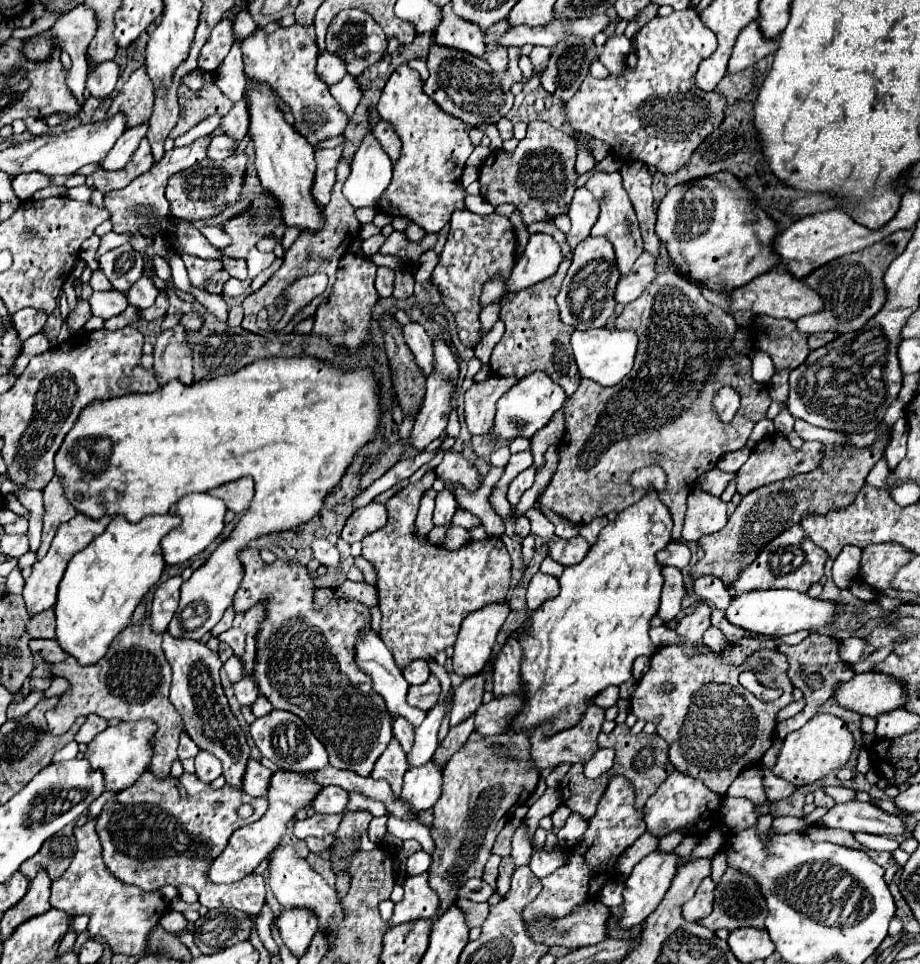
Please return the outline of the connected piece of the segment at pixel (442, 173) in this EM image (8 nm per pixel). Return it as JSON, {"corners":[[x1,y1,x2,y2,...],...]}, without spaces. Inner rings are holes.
{"corners":[[405,63,391,73,377,103,377,111,395,127,403,141,401,155,393,163,391,185,383,193,383,199,379,199,379,213,389,217,407,217,425,229,425,233,441,231,451,221,453,211,465,209,461,173,473,151,467,127,427,99,419,73]]}

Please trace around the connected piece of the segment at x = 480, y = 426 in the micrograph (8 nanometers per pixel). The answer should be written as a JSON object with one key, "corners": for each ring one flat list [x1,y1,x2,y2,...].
{"corners":[[489,375,483,383,473,383,465,393,465,423,471,435,489,435,495,419,495,403,519,379]]}

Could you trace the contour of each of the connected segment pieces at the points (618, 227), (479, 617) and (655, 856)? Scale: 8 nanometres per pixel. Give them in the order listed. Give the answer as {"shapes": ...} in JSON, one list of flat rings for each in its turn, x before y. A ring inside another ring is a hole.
{"shapes":[[[593,171,593,175,589,177,589,181,585,183,585,187,595,195,595,199,599,201,601,213,597,223,591,229,591,235,603,235,613,243,615,255,617,255,617,265,621,275,629,275,633,263,637,261,637,257,643,253,643,241,641,241,641,231,639,231,639,223,633,211,633,205,627,197,627,191,621,185,621,175,619,173,603,173,603,171]],[[491,603,465,617,459,637,453,645,453,673,467,677,485,669,507,613,507,603]],[[653,851,647,855,647,859,643,859,635,865,635,869,629,875,629,879,625,881,625,889,623,889,623,913,619,919,621,929,631,931,633,927,643,923,655,911,659,901,665,897,673,877,675,877,675,871,677,871,677,855,675,853]]]}

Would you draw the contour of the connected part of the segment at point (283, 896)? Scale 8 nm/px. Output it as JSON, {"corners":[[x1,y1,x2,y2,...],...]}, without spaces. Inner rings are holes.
{"corners":[[279,843,275,847,275,851,271,851,267,855,267,861,269,861,267,885,271,887,275,899,283,907,307,907,307,909,313,909,321,923,331,925,329,933,327,933,327,939,329,939,329,943,333,943,335,941,335,925,343,921,343,911,341,911,341,905,339,905,337,897,335,897,335,891,331,891,331,887,325,883,325,879,317,871,313,871,309,867,307,859,299,857,291,845]]}

